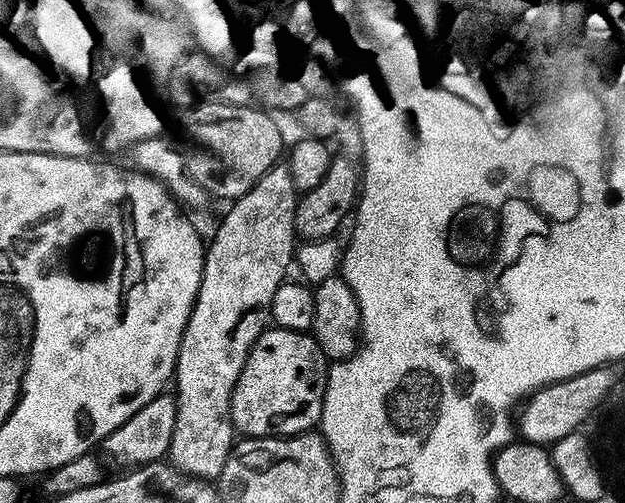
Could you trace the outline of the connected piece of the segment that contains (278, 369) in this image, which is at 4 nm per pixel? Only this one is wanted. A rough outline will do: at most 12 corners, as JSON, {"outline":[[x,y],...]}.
{"outline":[[268,327],[231,396],[245,437],[321,420],[329,362],[312,334]]}

